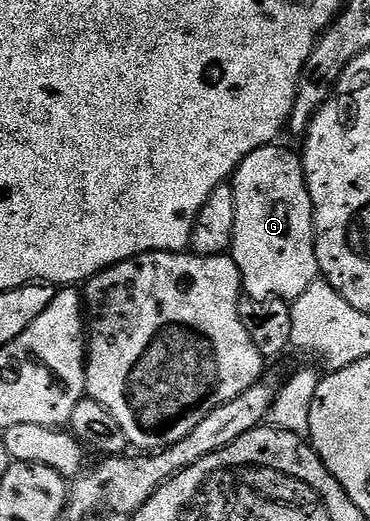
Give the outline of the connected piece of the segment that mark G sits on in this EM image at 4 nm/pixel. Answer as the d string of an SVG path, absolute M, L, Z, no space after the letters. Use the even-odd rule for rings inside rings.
M273 143L262 147L258 151L254 151L242 161L236 168L234 176L231 178L230 184L234 191L234 239L230 255L234 259L234 263L240 272L240 280L242 289L245 294L254 299L262 299L268 301L272 297L277 297L279 301L293 302L298 295L302 295L302 291L306 291L306 287L310 287L310 283L318 280L320 268L318 267L318 259L316 258L316 232L312 226L312 200L310 199L310 191L306 187L306 179L304 178L304 162L299 156L296 157L288 149L283 149L280 143Z

